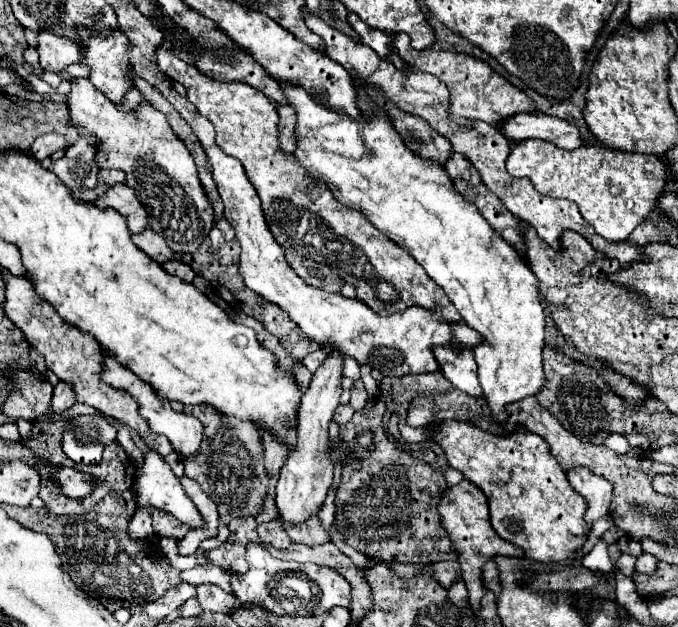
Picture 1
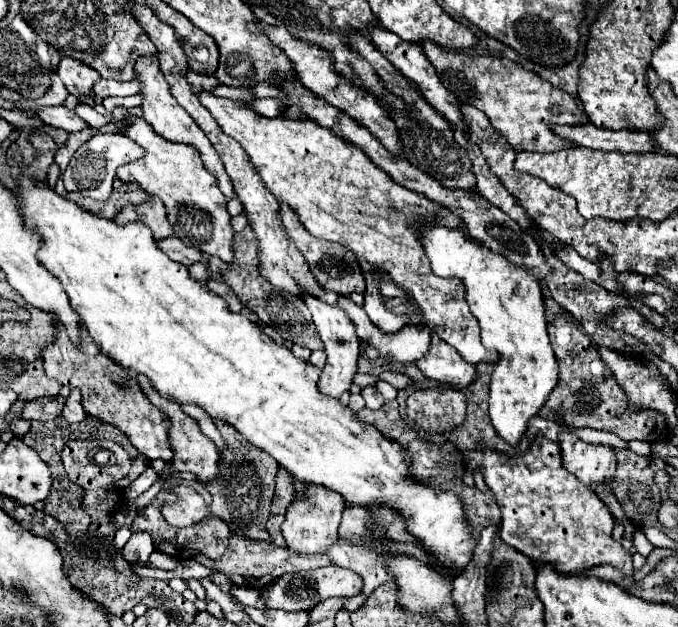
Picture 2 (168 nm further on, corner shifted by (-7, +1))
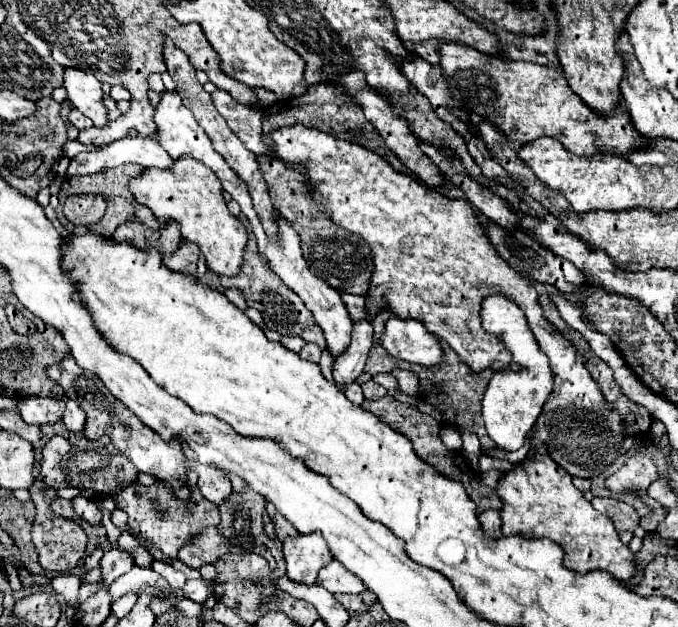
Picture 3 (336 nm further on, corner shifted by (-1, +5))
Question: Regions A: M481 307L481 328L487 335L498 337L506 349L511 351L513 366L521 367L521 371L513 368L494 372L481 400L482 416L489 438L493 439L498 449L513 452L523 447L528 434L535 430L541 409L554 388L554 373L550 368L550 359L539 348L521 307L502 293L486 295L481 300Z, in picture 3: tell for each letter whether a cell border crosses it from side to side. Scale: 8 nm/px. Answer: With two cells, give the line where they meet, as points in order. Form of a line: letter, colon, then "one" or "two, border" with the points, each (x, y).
A: one

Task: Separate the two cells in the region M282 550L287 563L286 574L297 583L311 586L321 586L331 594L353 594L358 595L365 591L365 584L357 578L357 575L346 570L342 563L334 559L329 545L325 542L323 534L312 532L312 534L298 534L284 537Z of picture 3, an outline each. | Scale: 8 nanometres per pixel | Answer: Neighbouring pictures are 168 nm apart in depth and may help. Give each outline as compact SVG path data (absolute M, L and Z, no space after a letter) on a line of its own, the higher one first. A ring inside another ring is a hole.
M312 532L287 536L282 543L289 578L303 585L315 586L318 571L334 558L323 534Z
M334 558L318 571L315 586L321 586L334 595L358 595L366 588L362 580L357 578L357 575L346 570L342 563Z

